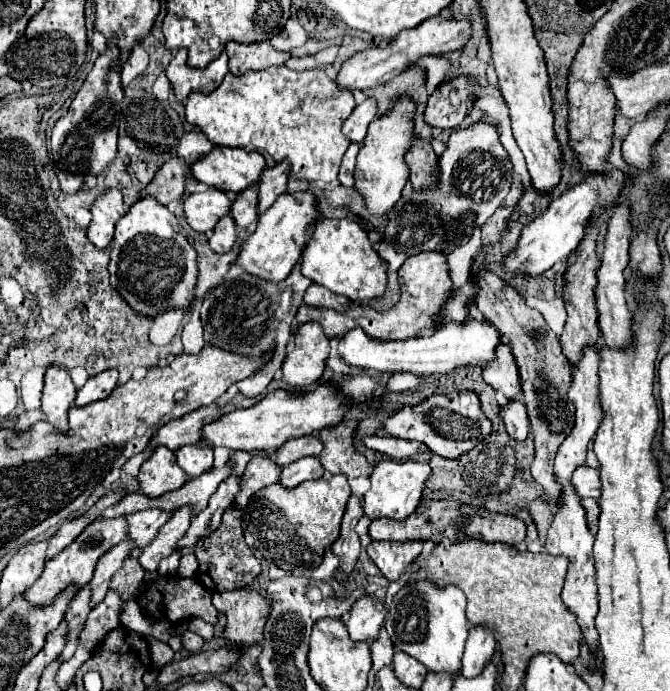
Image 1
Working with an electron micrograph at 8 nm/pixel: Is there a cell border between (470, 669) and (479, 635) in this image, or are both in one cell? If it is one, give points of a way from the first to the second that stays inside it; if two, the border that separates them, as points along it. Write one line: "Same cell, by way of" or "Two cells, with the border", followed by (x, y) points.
Same cell, by way of (471, 652)

